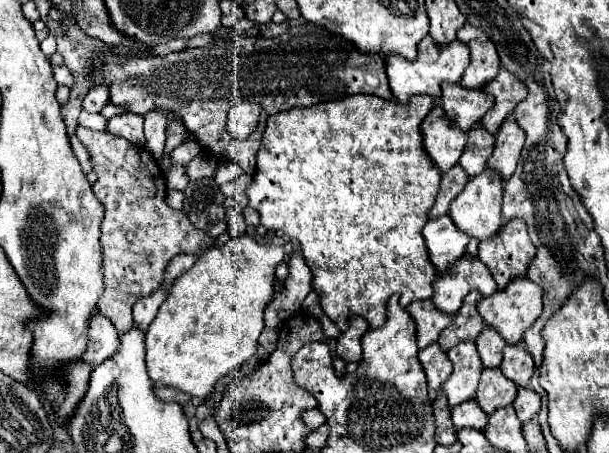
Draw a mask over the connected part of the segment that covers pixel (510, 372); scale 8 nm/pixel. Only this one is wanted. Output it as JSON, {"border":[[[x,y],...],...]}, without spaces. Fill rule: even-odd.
{"border":[[[517,343],[517,345],[507,345],[503,349],[503,361],[499,369],[513,383],[521,387],[529,387],[529,379],[533,375],[535,365],[533,365],[533,357],[529,355],[529,351],[521,343]]]}

